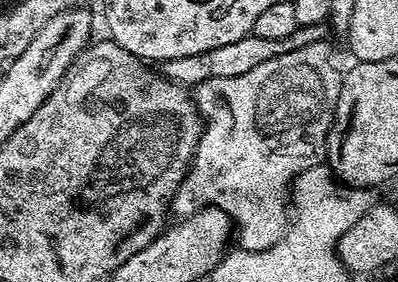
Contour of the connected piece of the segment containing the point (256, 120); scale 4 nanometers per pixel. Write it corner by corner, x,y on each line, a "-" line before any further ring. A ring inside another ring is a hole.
327,41
306,44
306,48
298,48
294,52
286,52
282,56
274,56
274,60
266,60
266,64
258,64
251,72
246,72
243,76
230,76
229,78
215,78
206,80
194,88
196,108
202,119
202,129
196,155
192,157
192,164
188,167
188,174
184,177
180,187
170,199
170,210
174,215
178,214
181,219
188,218
192,214
197,214
199,210
205,210
207,206
218,208
226,212
226,216
232,218
234,227
234,238
242,250
265,250
278,240
284,238
290,225
290,187
295,182
296,177
303,170
309,170
321,165
328,156
328,133
332,127
332,122
336,119
336,105
340,95
341,71
336,71
336,66
332,63
332,50
328,47

